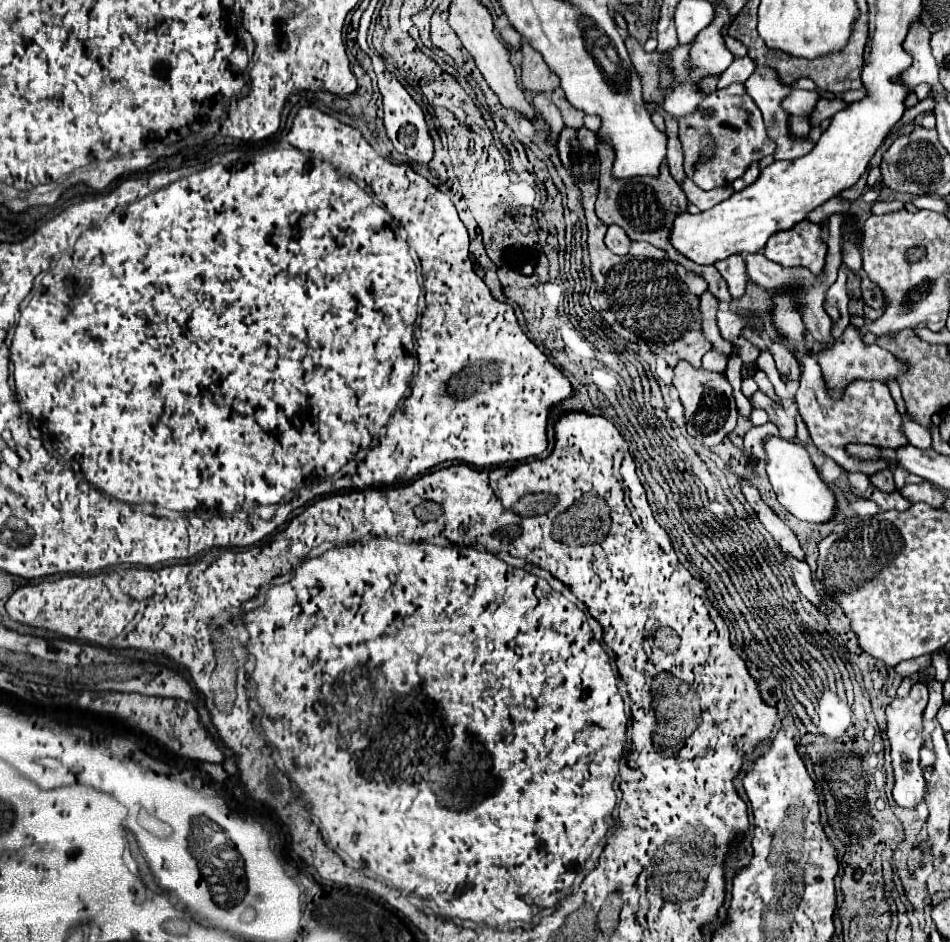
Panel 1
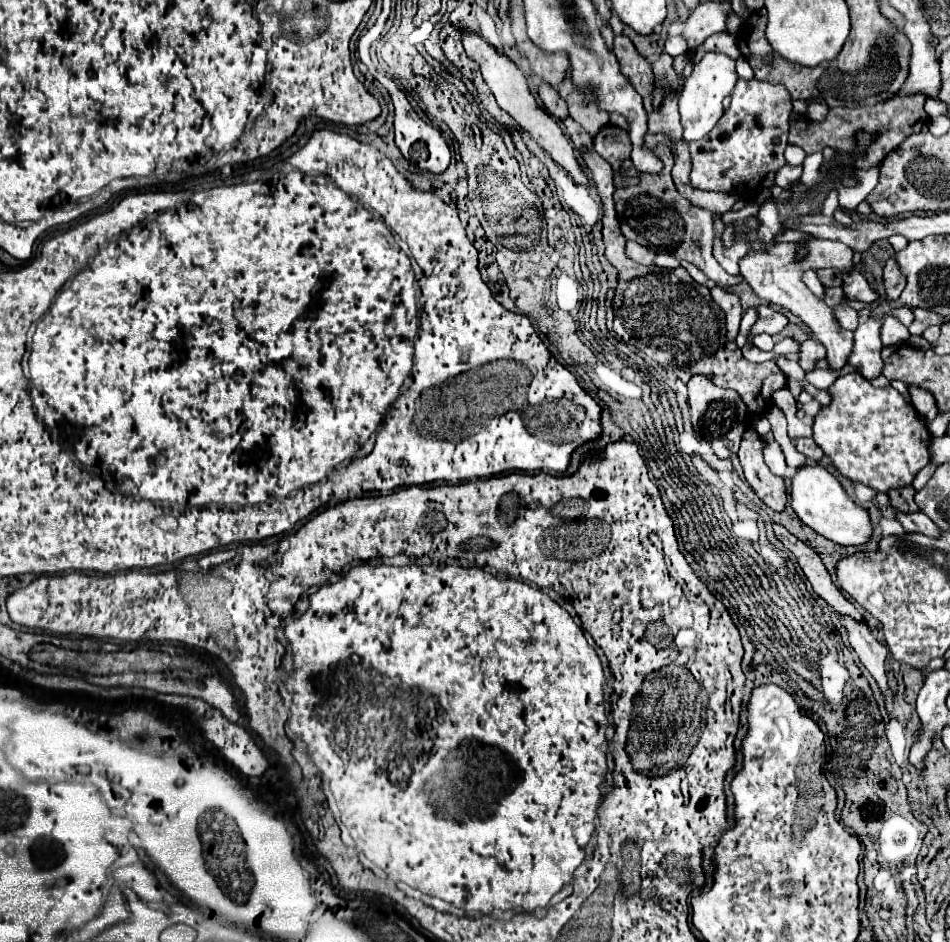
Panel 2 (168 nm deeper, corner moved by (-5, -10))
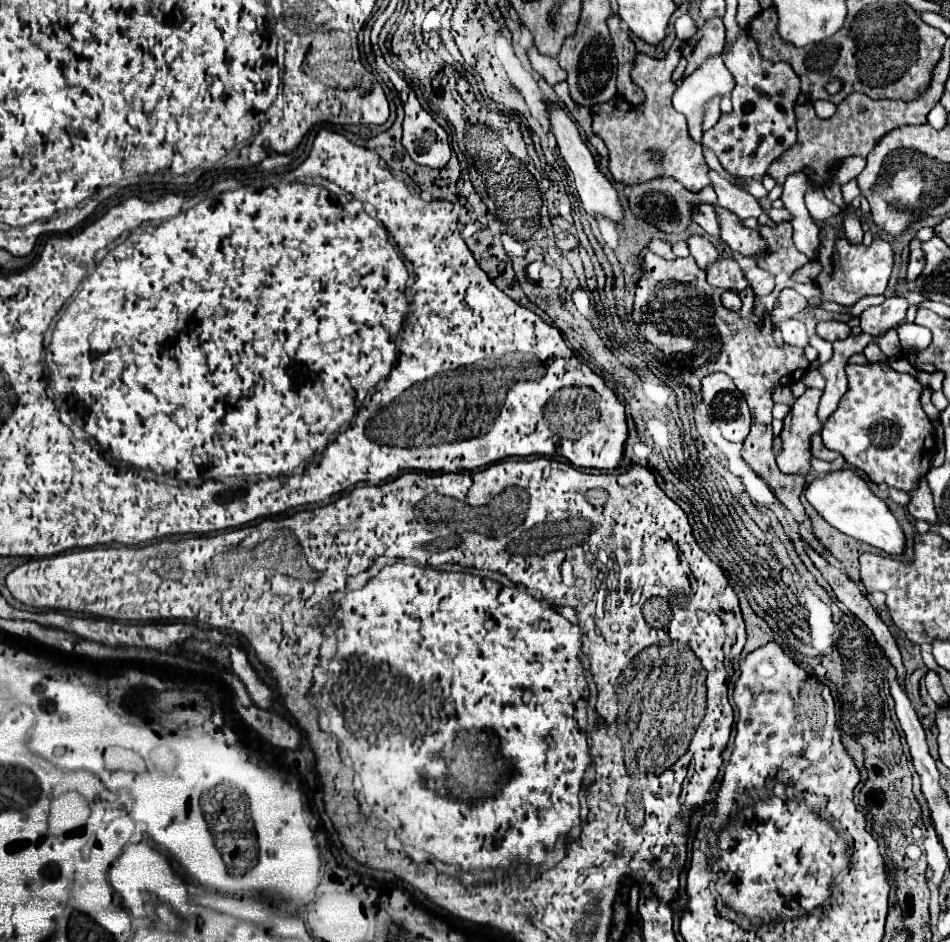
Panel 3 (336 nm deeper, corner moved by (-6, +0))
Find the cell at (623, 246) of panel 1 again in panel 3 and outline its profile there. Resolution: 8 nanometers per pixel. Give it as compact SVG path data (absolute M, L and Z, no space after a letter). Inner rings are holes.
M651 240L649 250L655 252L655 254L659 254L659 256L663 256L665 260L675 260L675 258L677 258L677 256L673 254L673 250L671 250L671 244L667 244L667 242L663 242L663 240Z

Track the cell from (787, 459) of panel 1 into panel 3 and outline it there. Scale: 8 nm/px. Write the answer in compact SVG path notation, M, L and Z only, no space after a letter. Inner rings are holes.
M839 470L839 472L831 472L823 478L815 478L805 488L805 498L839 532L843 532L855 540L861 540L869 546L875 546L887 554L893 554L893 556L905 554L907 542L905 542L905 534L903 534L897 518L887 508L887 504L869 490L867 482L853 470Z

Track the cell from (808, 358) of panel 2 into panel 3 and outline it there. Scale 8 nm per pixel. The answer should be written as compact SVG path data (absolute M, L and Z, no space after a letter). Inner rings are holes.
M829 320L829 322L819 322L817 324L817 334L829 342L835 340L843 340L851 334L851 326L845 322L837 322L837 320Z

